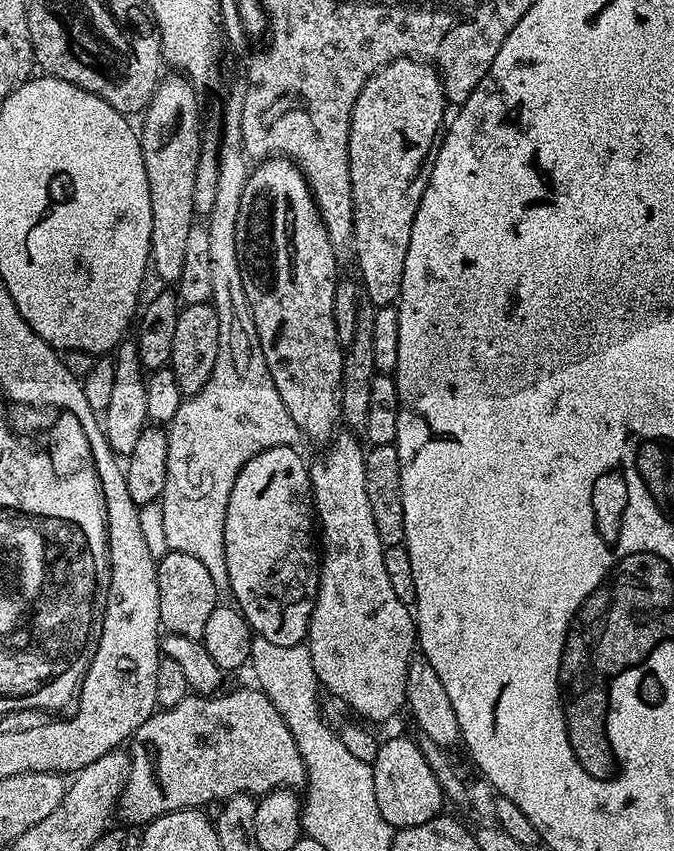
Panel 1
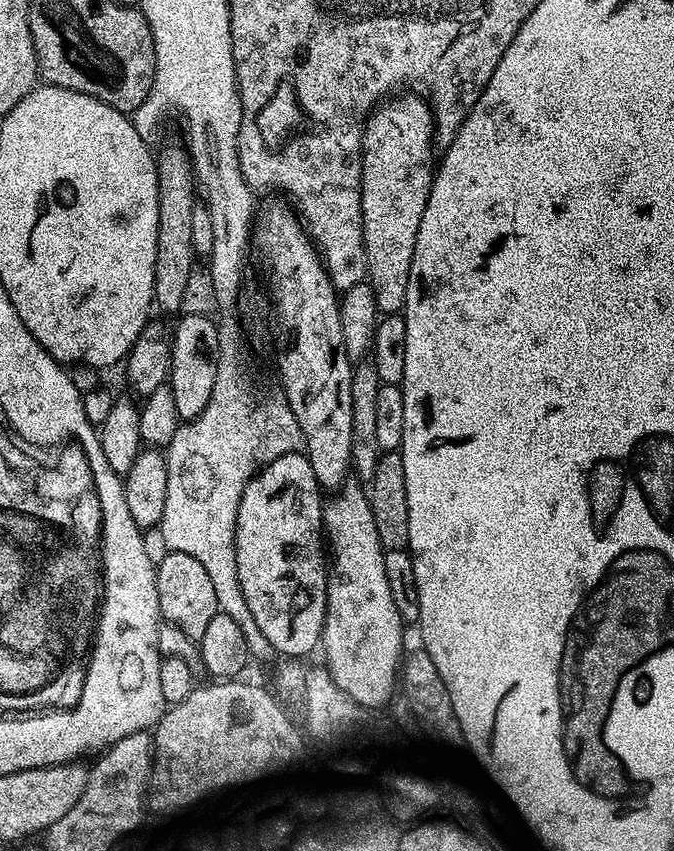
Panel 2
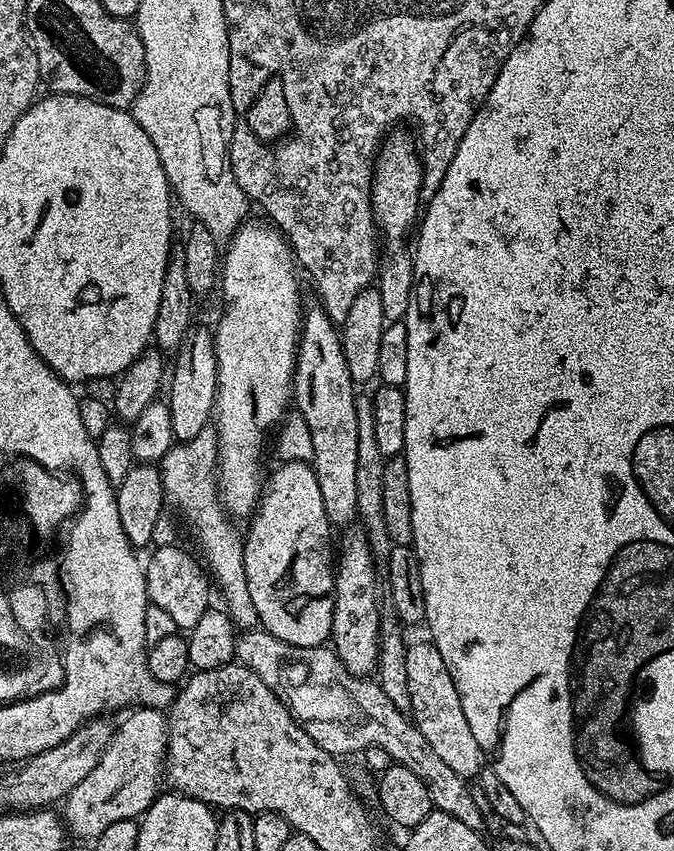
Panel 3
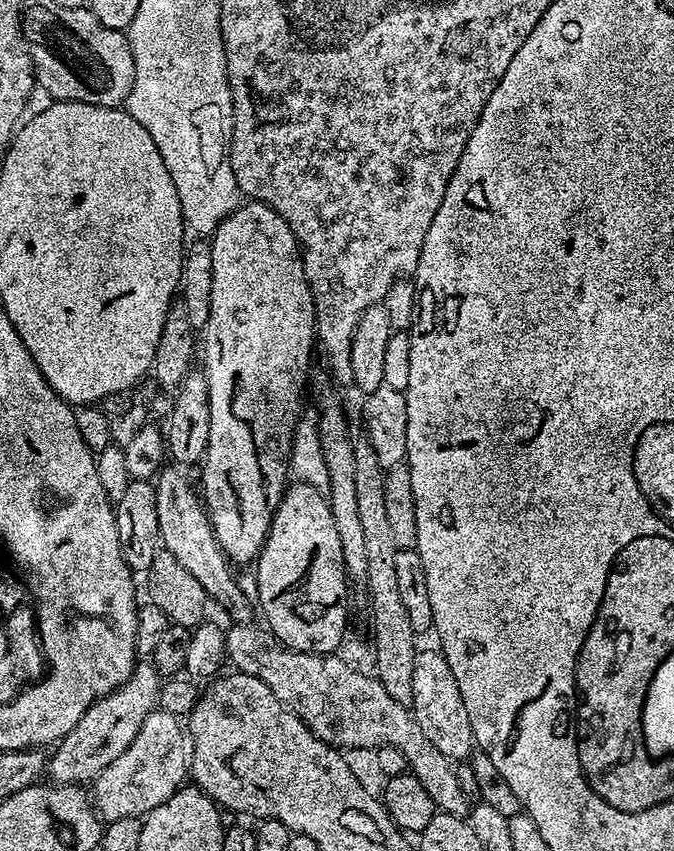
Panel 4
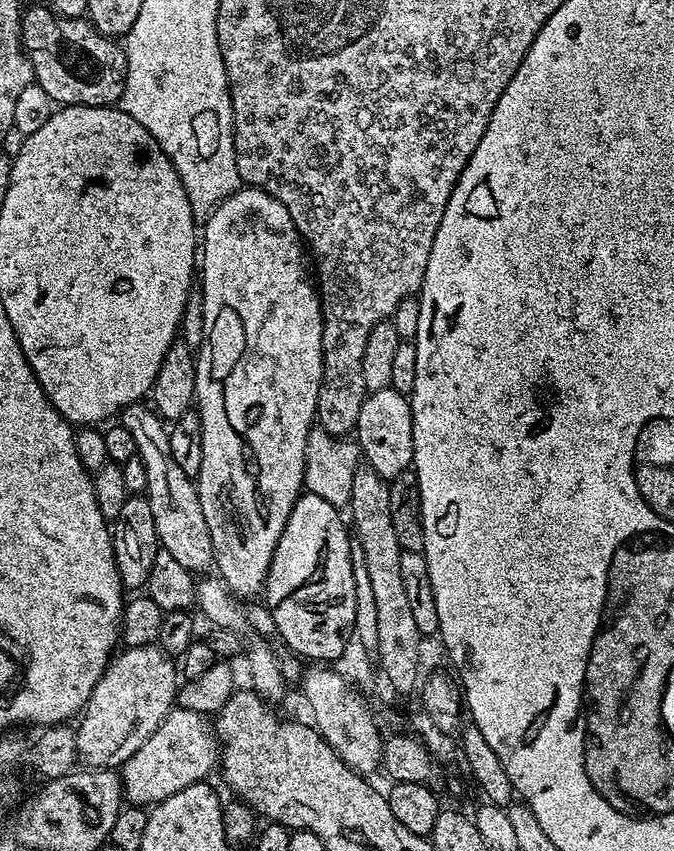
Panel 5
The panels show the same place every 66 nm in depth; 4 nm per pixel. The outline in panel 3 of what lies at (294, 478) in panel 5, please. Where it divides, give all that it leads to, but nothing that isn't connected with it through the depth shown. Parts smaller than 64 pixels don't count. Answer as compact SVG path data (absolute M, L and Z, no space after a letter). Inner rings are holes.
M255 218L241 224L240 229L227 241L222 252L222 275L219 291L224 291L224 313L214 324L216 357L218 358L218 390L214 424L220 443L218 487L224 511L229 517L251 517L260 503L266 468L260 459L264 456L264 431L283 421L293 403L292 375L296 369L296 345L300 342L302 307L300 284L296 281L298 264L291 244L283 232L271 223L259 224Z

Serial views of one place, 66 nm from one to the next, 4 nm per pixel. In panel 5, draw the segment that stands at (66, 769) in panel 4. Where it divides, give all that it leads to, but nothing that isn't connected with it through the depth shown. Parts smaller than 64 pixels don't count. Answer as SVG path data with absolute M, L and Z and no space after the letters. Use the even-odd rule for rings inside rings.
M146 644L125 647L123 651L109 663L103 678L94 686L79 717L80 724L75 727L76 754L88 763L85 765L89 769L123 766L158 730L178 700L178 664L163 648Z

